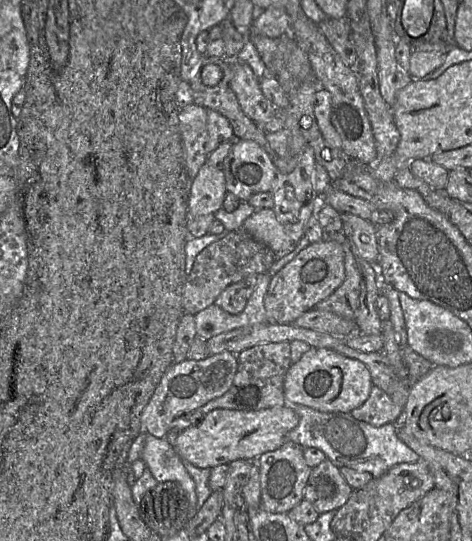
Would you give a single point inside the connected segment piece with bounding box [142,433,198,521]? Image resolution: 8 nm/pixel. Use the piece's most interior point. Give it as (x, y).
(165, 464)

